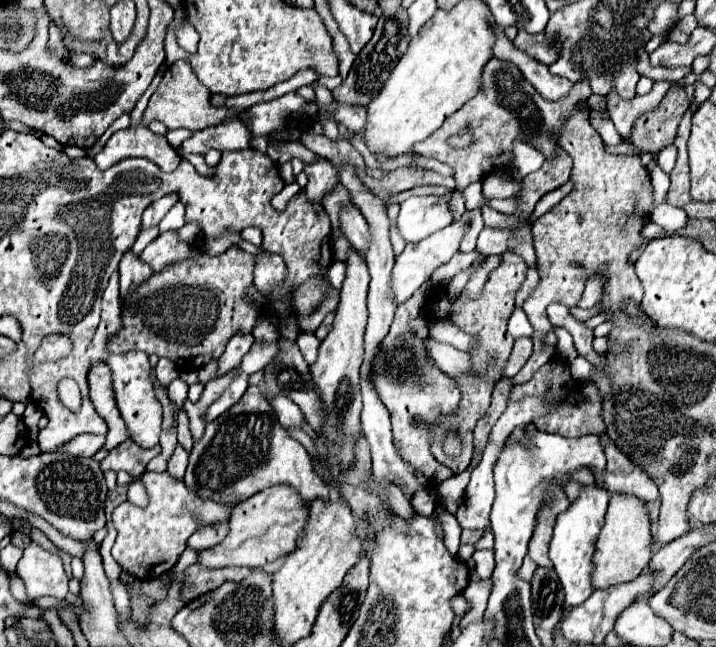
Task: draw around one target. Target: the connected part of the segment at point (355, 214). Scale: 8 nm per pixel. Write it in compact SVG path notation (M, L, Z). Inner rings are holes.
M346 207L340 219L342 219L342 231L346 239L352 243L352 247L358 249L358 253L366 253L370 247L372 235L364 215L356 207Z

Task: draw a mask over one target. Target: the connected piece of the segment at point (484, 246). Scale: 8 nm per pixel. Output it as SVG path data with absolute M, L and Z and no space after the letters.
M482 229L478 235L478 245L476 249L484 255L502 255L508 251L508 241L512 231L494 231L494 229Z

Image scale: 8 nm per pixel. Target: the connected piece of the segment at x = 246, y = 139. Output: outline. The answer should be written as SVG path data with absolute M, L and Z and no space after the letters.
M232 117L218 125L196 131L192 139L186 139L182 143L182 151L200 153L200 155L204 155L210 147L220 151L242 151L242 149L250 149L250 141L252 135L246 129L246 125L238 117Z

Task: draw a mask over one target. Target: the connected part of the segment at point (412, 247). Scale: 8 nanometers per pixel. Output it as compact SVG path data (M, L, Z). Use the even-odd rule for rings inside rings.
M458 219L452 225L432 233L430 237L418 241L418 243L408 243L404 247L404 251L398 255L396 265L392 269L392 291L394 291L394 299L396 303L404 303L406 299L410 299L410 295L444 263L450 261L450 257L460 249L460 241L466 235L470 221L468 219Z

